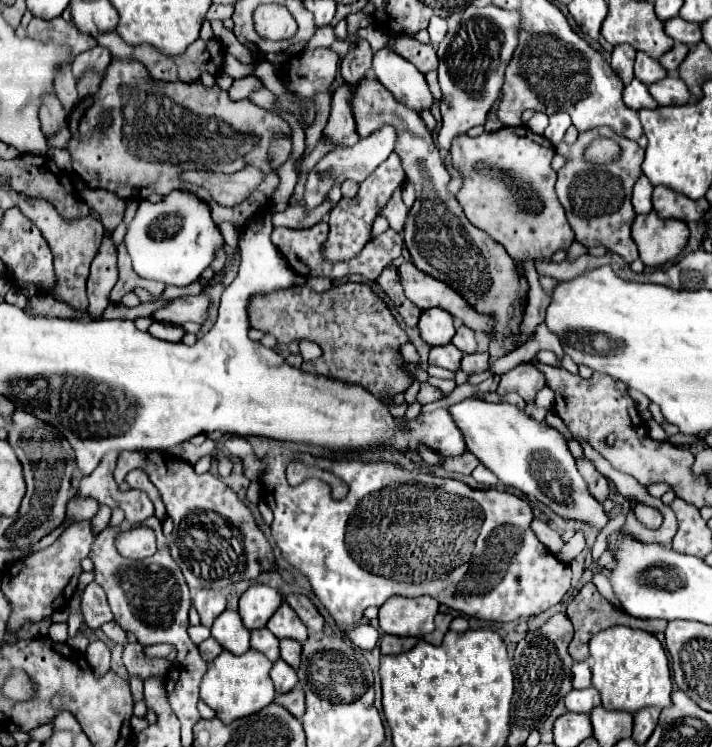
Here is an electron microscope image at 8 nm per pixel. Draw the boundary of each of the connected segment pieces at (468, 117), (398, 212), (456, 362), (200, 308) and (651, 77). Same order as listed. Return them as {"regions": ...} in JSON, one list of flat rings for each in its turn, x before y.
{"regions":[[[496,5,474,7,466,19,458,19,458,25,448,29,446,37,436,47,440,59,438,81,442,89,442,129,438,131,440,147,450,149,450,143,458,133,466,133,468,129,486,123,488,111,500,99,504,69,518,45,520,23,522,15,518,11,498,9]],[[398,189,398,191,392,195,390,203,380,211,380,215,384,215,384,217,388,219,388,223,390,223,390,227,392,227,394,231,402,233,404,223,406,223,406,215,408,215,408,209,406,209,406,205,404,205,404,201,402,201,402,189]],[[452,343,430,349,430,365,442,367,442,369,458,371,462,357,464,357,464,353,460,349,456,349]],[[206,295,180,297,180,299,174,299,170,305,158,309,152,317,154,317,156,321,174,323,174,325,184,325,184,323,188,323,188,321,204,323,208,303,210,303,210,299,208,299]],[[642,51,636,53,634,73,636,73,636,79,640,79,644,85,652,85,652,83,656,83,656,81,660,81,660,79,664,79,668,75,666,69,662,69,662,65,656,59,648,57]]]}

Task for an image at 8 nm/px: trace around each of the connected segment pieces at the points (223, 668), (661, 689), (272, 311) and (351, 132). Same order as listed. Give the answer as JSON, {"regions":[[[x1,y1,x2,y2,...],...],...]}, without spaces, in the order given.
{"regions":[[[250,649,244,655,234,655,230,651,222,651,220,657,216,657,210,665,208,671,202,679,200,685,200,697,206,701,208,707,212,707,216,711,216,717,224,723,232,723,240,717,252,715,260,709,264,709,266,705,270,705,276,697,274,691,274,683,270,679,270,669,272,669,272,661]],[[610,627,590,639,592,657,592,685,602,697,604,709,622,709,636,713,644,707,670,707,672,673,668,665,668,655,662,643,648,631,630,627]],[[364,283,332,285,324,293,316,293,306,285,278,289,248,301,250,327,272,333,278,343,294,339,310,339,322,347,322,357,304,363,304,369,316,375,342,379,366,387,380,399,404,393,412,385,412,377,404,369,400,347,408,343,406,331,396,325,388,305]],[[342,83,332,95,332,111,324,135,332,139,334,145,354,145,358,141,354,113,350,109,350,97,354,95,356,85]]]}

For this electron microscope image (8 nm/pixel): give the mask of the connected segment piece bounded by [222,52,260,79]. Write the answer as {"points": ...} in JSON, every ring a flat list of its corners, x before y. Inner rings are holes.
{"points":[[225,52,222,70,233,79,240,79,251,74,259,63,260,61,256,60,250,64,242,65,233,55]]}

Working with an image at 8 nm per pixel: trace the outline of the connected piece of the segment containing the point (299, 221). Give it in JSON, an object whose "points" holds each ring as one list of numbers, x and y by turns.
{"points":[[324,201,322,205,314,207,314,209,306,209,304,205,288,205,282,213,274,213,272,215,272,223,276,227,288,227,288,229,308,229,316,223,320,223,332,209,330,201]]}

